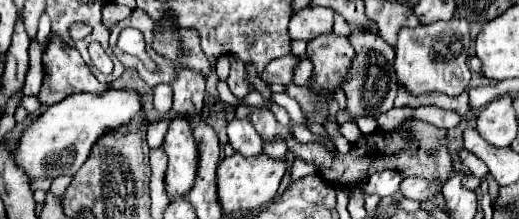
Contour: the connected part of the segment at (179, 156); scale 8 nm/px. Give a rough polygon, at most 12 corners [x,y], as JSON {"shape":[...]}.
{"shape":[[175,118],[163,150],[165,192],[183,198],[197,176],[193,126]]}

